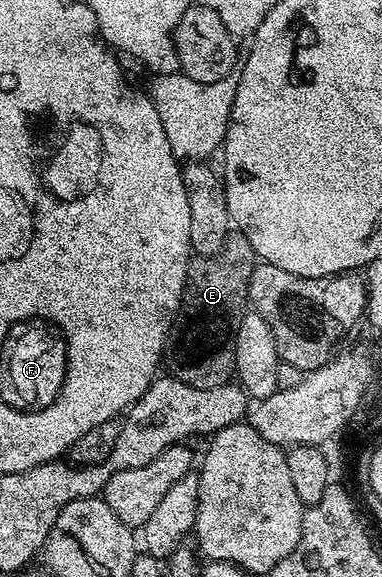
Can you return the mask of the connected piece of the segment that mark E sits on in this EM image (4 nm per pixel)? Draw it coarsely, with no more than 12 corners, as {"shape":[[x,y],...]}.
{"shape":[[228,233],[187,263],[166,373],[226,386],[249,306],[253,244]]}

